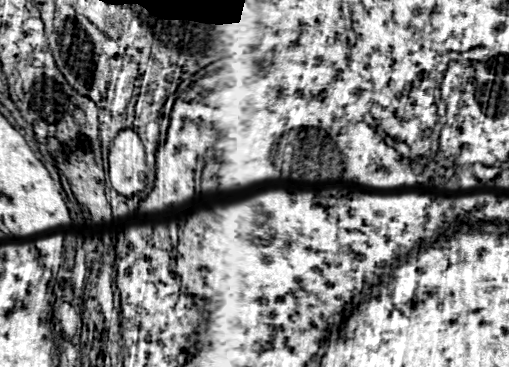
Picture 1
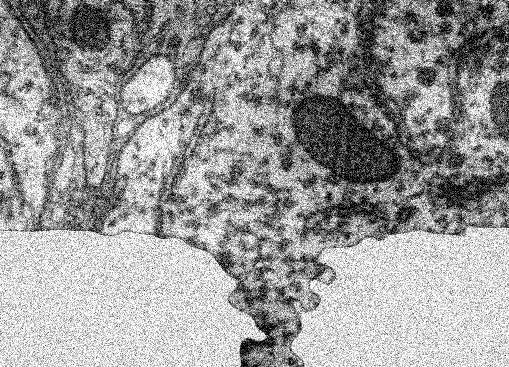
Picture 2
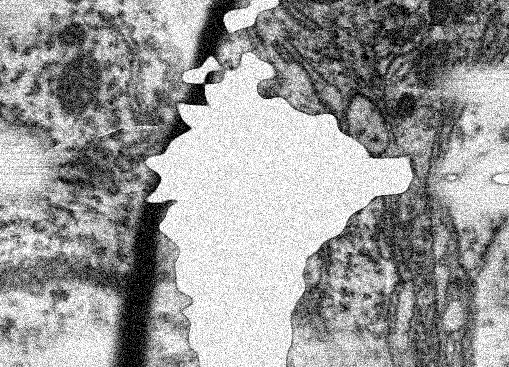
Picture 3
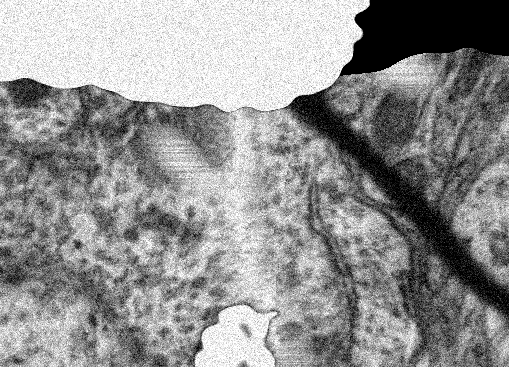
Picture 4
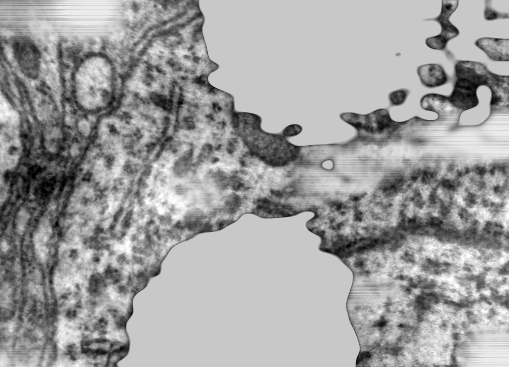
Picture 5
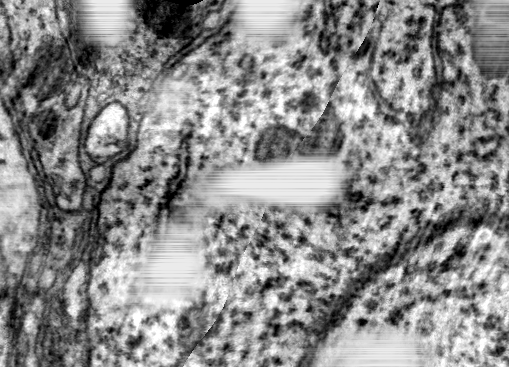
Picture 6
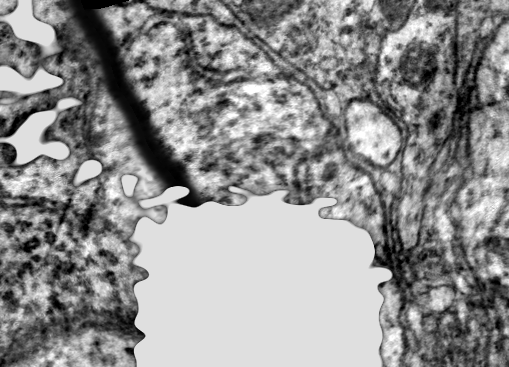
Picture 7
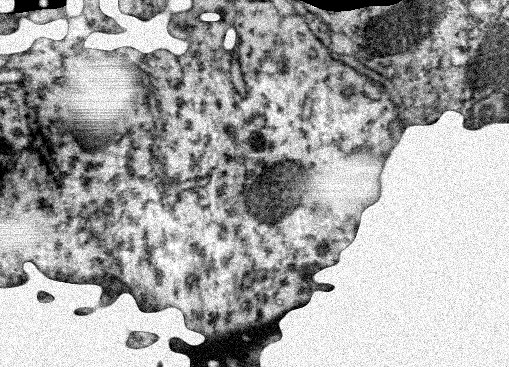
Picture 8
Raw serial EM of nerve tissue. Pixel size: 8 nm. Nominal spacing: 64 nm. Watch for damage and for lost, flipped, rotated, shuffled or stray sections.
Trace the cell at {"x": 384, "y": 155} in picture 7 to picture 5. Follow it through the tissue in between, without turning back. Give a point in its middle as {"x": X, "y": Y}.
{"x": 94, "y": 90}

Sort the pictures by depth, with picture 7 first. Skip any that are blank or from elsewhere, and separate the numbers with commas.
7, 2, 4, 3, 1, 6, 8, 5

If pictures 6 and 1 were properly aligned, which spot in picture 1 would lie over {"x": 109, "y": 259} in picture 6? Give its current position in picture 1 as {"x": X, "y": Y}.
{"x": 131, "y": 253}

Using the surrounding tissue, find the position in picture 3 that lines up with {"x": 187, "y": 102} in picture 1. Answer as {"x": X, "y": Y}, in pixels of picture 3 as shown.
{"x": 290, "y": 64}

